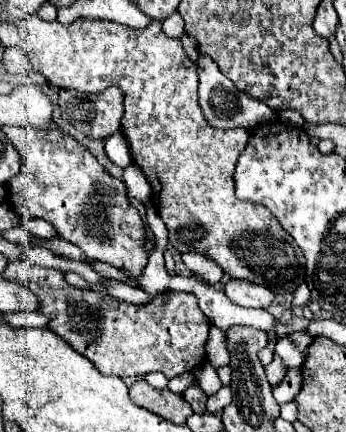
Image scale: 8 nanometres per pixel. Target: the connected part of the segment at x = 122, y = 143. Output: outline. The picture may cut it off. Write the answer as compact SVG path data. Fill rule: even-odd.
M121 131L105 139L105 153L121 169L125 169L127 165L133 163L133 159L129 157L129 143L125 141L125 137L123 137Z

